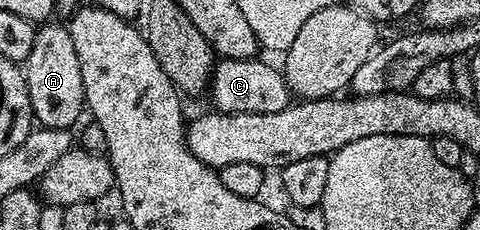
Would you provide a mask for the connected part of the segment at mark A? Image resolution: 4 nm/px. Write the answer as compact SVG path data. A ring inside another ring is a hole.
M42 24L36 32L36 44L25 60L24 73L30 97L33 121L47 130L70 130L84 114L86 93L80 76L80 60L72 44L72 36L65 25Z

